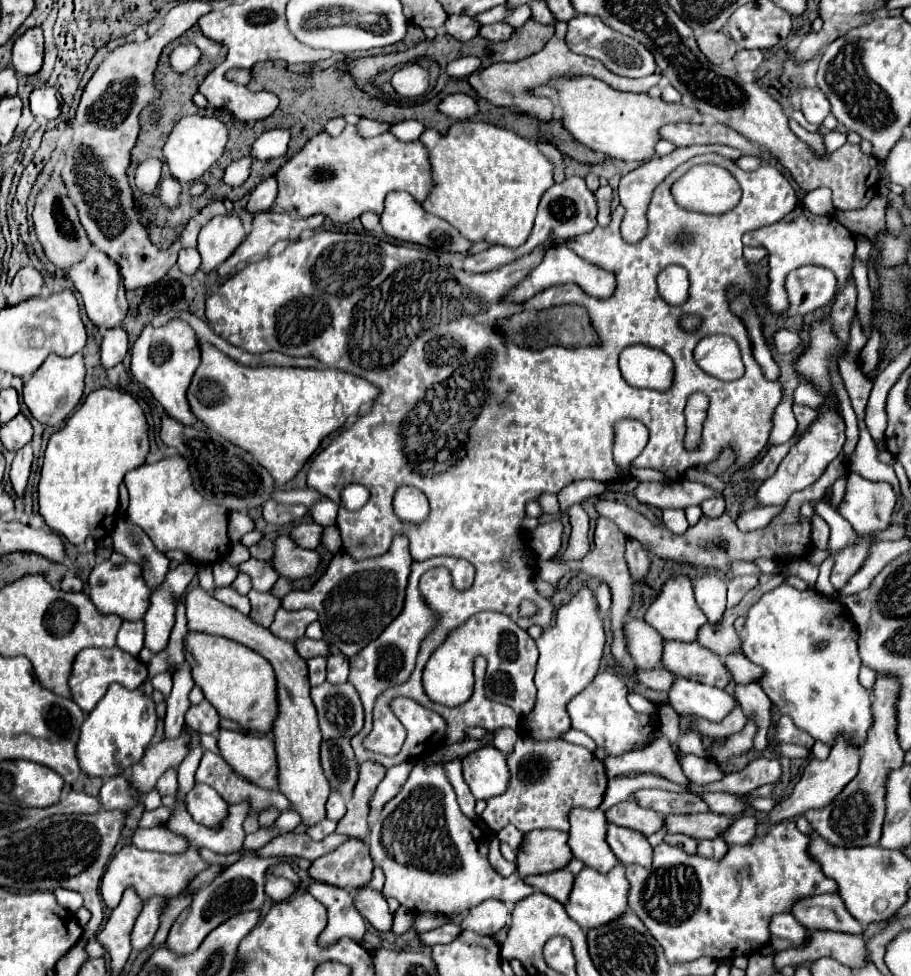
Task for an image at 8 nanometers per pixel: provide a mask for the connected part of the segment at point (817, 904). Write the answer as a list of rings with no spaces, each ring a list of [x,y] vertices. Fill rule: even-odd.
[[[816,895],[794,905],[792,915],[810,931],[840,931],[862,937],[864,925],[858,923],[838,895]]]

